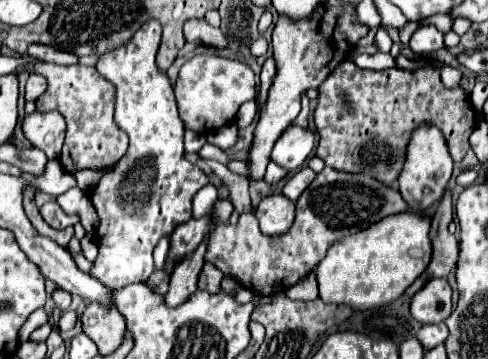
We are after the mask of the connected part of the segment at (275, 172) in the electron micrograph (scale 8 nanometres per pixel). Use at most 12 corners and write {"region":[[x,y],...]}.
{"region":[[270,162],[264,182],[276,184],[286,174],[278,164]]}

